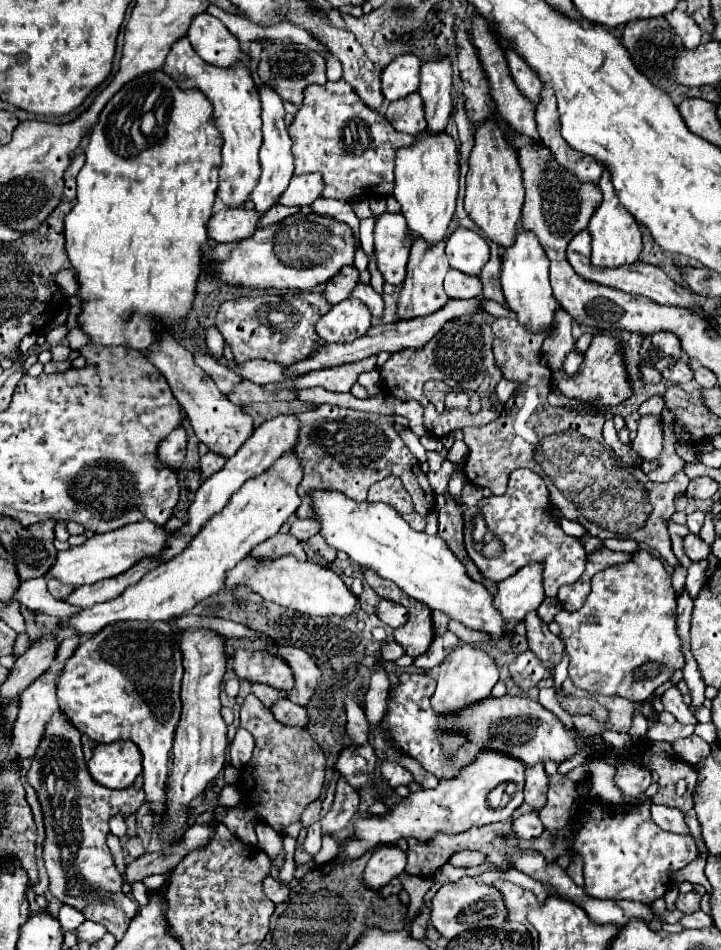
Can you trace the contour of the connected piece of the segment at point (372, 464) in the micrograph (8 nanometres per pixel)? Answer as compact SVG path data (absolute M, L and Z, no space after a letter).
M319 405L313 411L295 413L295 417L299 421L299 437L293 453L299 457L303 467L303 481L299 485L303 505L297 509L297 517L311 517L309 501L305 501L311 489L337 489L355 501L363 501L367 497L367 489L387 475L401 477L419 515L425 517L435 509L435 493L419 469L419 461L393 429L393 417L333 405Z

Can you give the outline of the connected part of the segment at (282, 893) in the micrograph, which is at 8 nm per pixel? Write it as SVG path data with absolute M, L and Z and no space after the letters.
M271 875L265 877L265 885L263 885L263 889L265 889L265 895L267 895L273 903L281 903L281 901L285 901L285 899L289 897L289 893L291 893L291 887L289 887L289 885L283 885L283 883L275 881Z

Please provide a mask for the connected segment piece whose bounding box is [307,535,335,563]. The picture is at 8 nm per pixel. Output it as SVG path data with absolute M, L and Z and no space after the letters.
M315 535L307 545L309 545L309 549L313 549L319 557L323 557L327 563L335 561L335 551L333 551L333 549L331 549L319 535Z

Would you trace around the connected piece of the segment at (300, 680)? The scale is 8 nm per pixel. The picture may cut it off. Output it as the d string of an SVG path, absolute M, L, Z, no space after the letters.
M281 647L279 651L271 651L271 653L283 657L295 673L295 689L289 691L289 699L301 707L307 707L311 703L311 697L315 697L315 693L321 689L323 671L303 649Z

